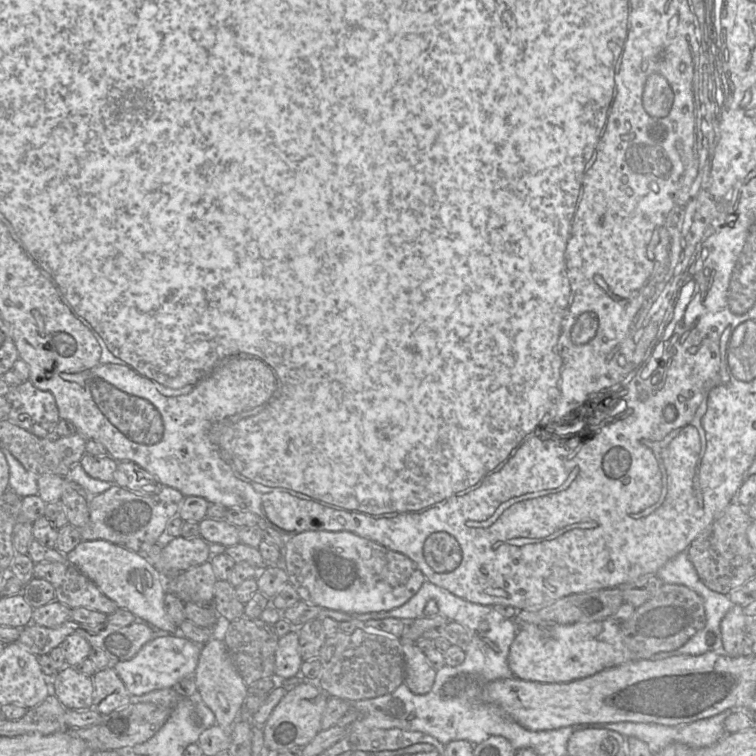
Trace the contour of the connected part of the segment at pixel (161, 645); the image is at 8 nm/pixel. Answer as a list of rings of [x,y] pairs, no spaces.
[[[180,634],[157,636],[132,659],[111,664],[110,667],[123,681],[130,696],[140,696],[154,690],[172,688],[183,678],[194,675],[202,646]]]

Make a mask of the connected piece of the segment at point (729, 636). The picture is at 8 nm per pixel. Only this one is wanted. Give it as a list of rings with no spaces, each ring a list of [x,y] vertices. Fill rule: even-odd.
[[[733,605],[721,621],[723,652],[730,657],[743,655],[749,618],[743,606]]]

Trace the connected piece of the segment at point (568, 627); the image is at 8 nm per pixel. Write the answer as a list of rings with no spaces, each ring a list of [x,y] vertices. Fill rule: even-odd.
[[[606,618],[572,624],[521,624],[509,649],[508,666],[520,680],[568,683],[632,661],[620,623]]]

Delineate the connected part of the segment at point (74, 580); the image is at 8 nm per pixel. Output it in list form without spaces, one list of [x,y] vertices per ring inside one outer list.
[[[40,562],[33,568],[33,578],[40,578],[50,582],[55,589],[56,601],[70,609],[84,607],[106,615],[119,609],[116,602],[104,595],[88,577],[82,574],[74,565],[68,562]]]

